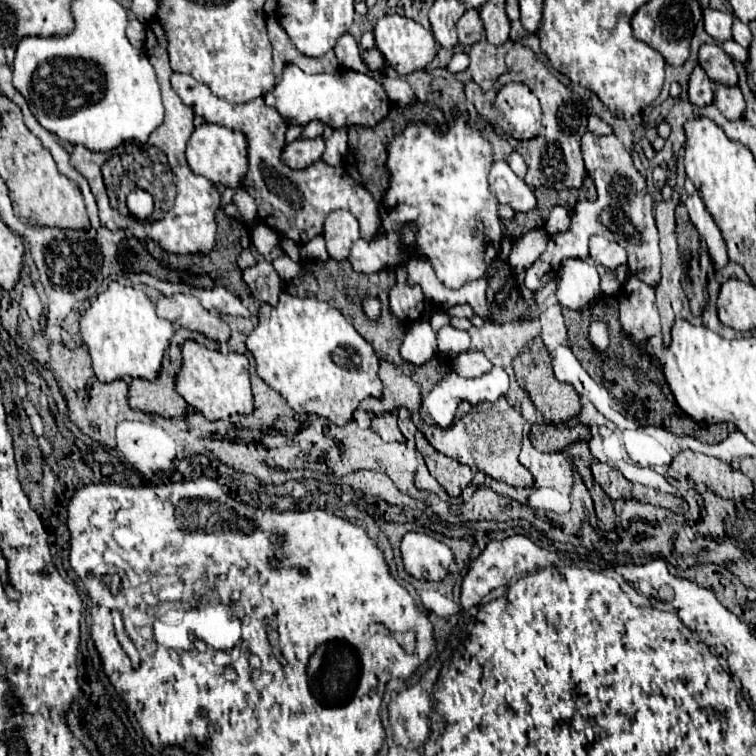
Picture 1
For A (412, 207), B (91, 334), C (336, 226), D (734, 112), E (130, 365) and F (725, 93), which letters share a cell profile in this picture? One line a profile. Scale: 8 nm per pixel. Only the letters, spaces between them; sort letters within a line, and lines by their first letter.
A
B E
C
D F

